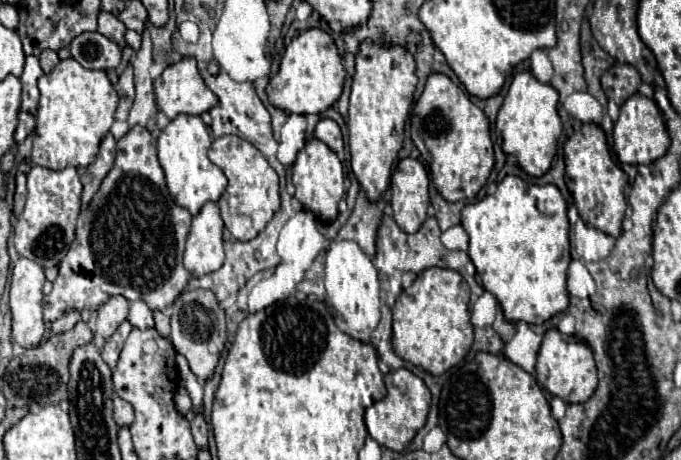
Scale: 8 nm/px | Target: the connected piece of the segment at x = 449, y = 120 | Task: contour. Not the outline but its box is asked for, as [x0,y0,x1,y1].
[410,74,494,200]

